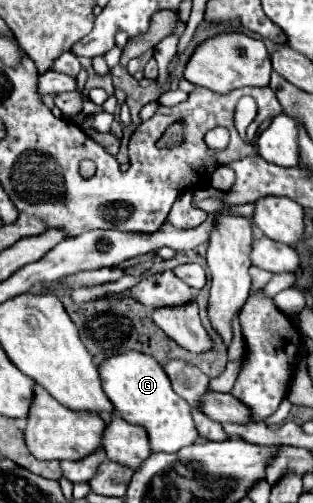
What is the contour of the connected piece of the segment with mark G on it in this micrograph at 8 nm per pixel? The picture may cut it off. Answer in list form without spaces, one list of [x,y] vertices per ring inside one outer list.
[[[126,350],[102,360],[98,372],[102,378],[102,388],[112,400],[118,416],[148,430],[152,452],[176,452],[196,442],[198,430],[192,418],[190,404],[172,390],[168,374],[154,356],[142,354],[138,350]]]

